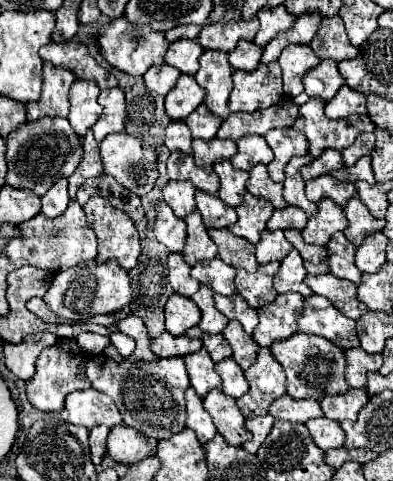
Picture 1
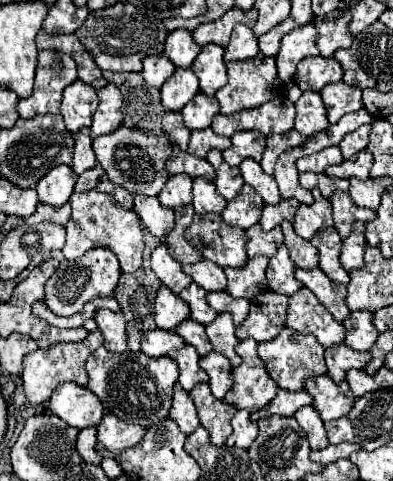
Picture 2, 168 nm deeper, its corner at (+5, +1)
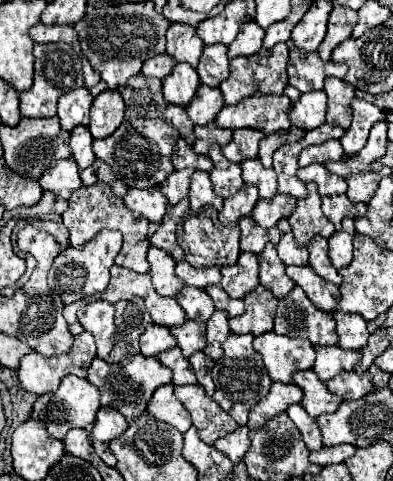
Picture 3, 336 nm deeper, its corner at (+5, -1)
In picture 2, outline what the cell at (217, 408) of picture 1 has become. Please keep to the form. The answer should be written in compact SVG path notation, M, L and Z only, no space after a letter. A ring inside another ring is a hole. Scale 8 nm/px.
M198 384L188 394L194 400L200 424L210 434L210 442L214 446L222 446L232 432L230 420L236 414L236 408L230 406L230 404L224 404L218 398L214 398L214 394L210 394L208 384Z

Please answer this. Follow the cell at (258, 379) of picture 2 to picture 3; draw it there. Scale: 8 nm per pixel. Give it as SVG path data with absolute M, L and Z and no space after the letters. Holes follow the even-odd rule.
M230 334L228 340L222 344L222 348L224 348L224 356L212 368L212 380L216 384L216 392L212 398L218 402L218 406L226 414L230 414L238 422L238 426L246 426L250 408L266 398L266 394L270 392L272 380L262 364L262 358L252 348L250 334Z

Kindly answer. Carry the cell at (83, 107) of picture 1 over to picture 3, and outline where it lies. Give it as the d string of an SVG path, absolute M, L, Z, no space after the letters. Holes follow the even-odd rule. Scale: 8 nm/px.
M76 88L58 100L58 116L66 132L72 132L74 126L88 122L92 100L94 96L86 88Z

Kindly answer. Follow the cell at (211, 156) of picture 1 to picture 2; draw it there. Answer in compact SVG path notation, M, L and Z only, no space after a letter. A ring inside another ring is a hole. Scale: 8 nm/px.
M212 128L206 130L194 130L190 136L190 144L188 144L188 152L196 158L206 158L206 154L216 148L216 150L226 150L230 148L230 138L222 138L218 134L214 134Z

